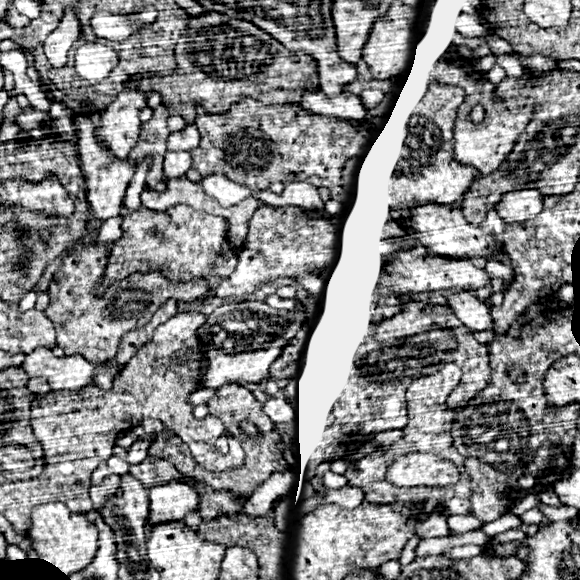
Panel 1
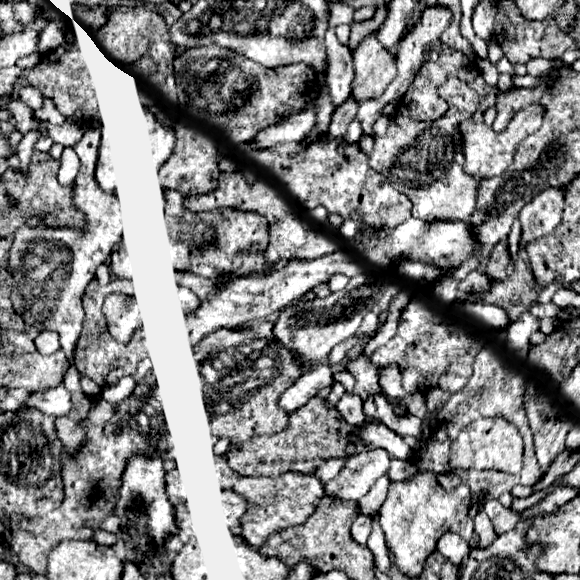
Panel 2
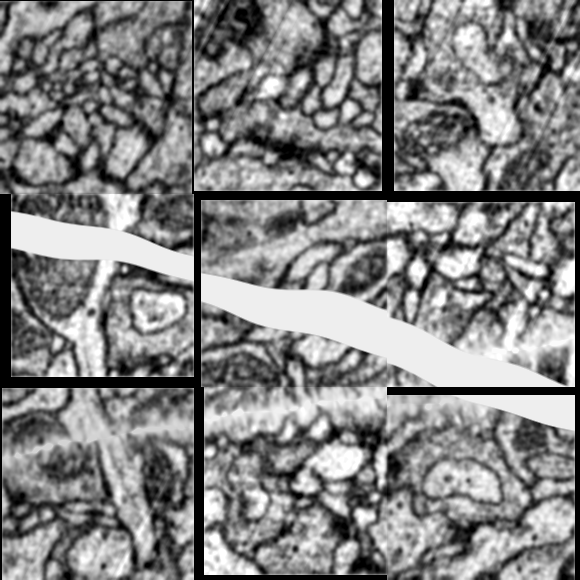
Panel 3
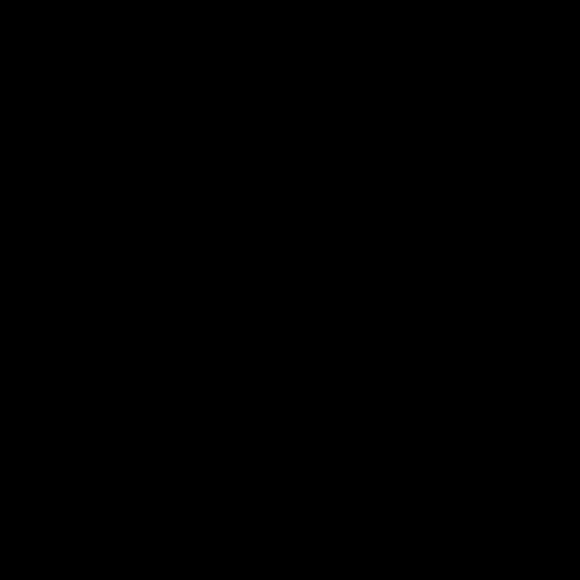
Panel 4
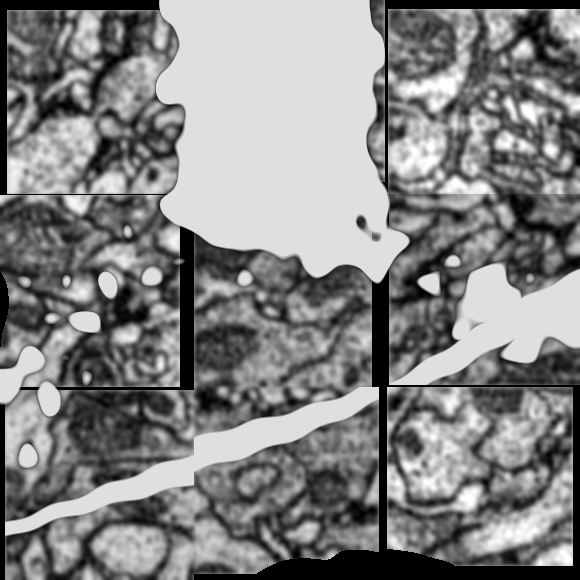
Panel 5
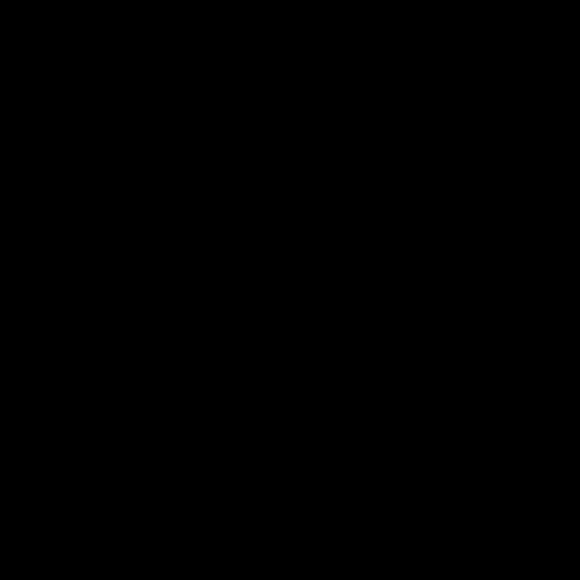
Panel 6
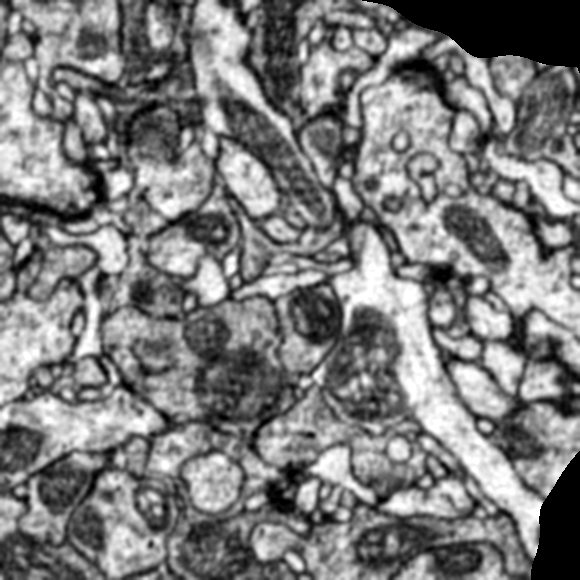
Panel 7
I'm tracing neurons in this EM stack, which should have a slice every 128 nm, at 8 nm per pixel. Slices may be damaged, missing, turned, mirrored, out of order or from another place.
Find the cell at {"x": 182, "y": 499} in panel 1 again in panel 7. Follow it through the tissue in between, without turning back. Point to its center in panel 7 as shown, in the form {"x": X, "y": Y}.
{"x": 478, "y": 567}

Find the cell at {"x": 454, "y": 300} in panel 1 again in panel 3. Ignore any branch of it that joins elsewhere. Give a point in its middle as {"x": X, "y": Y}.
{"x": 454, "y": 263}

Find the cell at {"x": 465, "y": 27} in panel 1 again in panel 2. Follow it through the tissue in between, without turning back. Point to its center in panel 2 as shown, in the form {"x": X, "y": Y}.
{"x": 483, "y": 22}

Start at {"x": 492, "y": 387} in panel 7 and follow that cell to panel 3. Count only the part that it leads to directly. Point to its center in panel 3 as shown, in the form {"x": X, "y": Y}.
{"x": 253, "y": 237}

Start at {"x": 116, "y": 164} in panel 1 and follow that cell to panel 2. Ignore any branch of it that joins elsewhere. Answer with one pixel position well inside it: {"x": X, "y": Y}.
{"x": 53, "y": 269}

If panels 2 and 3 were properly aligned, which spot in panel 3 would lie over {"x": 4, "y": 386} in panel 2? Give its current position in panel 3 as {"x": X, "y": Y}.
{"x": 22, "y": 371}

